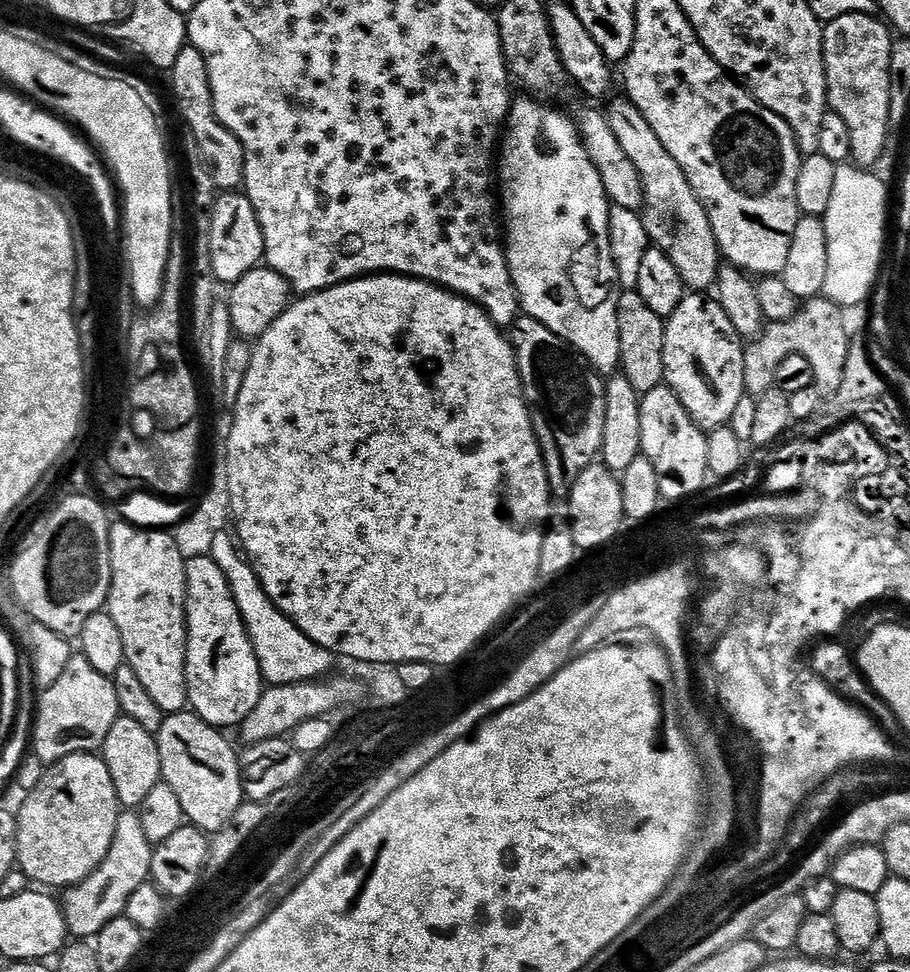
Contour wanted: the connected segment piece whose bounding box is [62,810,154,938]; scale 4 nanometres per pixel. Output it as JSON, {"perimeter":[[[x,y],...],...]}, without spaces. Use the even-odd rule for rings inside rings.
{"perimeter":[[[132,810],[121,811],[114,842],[106,858],[101,864],[96,865],[96,869],[82,883],[71,885],[63,893],[64,921],[68,923],[68,931],[73,937],[95,938],[110,922],[125,915],[131,896],[139,887],[149,883],[153,851],[154,845],[146,838],[139,815]]]}

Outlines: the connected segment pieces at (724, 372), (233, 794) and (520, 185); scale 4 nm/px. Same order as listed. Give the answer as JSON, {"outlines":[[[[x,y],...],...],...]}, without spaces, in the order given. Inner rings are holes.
{"outlines":[[[[688,294],[685,295],[684,301],[678,306],[678,310],[674,310],[672,316],[667,317],[664,325],[664,378],[667,387],[676,393],[677,398],[682,402],[682,406],[686,406],[686,410],[692,415],[693,420],[705,429],[723,428],[729,423],[737,409],[738,402],[746,395],[744,390],[744,350],[745,345],[742,343],[740,336],[734,330],[734,326],[730,326],[730,318],[726,318],[726,310],[722,310],[720,301],[708,294]]],[[[191,710],[165,715],[161,730],[155,735],[162,758],[163,783],[178,794],[187,823],[205,834],[225,831],[237,819],[240,803],[246,800],[240,756],[224,736],[227,735],[221,729],[207,724]]],[[[536,98],[517,99],[513,103],[506,121],[506,135],[502,140],[502,155],[498,160],[498,184],[504,187],[504,204],[502,200],[502,220],[506,225],[506,255],[508,258],[508,273],[512,285],[516,287],[516,298],[519,307],[538,322],[542,322],[554,334],[558,334],[564,341],[588,359],[595,371],[601,374],[617,371],[620,368],[620,339],[618,338],[618,302],[620,301],[620,275],[614,262],[614,254],[610,246],[610,201],[606,190],[602,186],[602,178],[584,149],[580,139],[580,130],[575,119],[563,116],[560,112],[551,112],[547,103]]]]}

